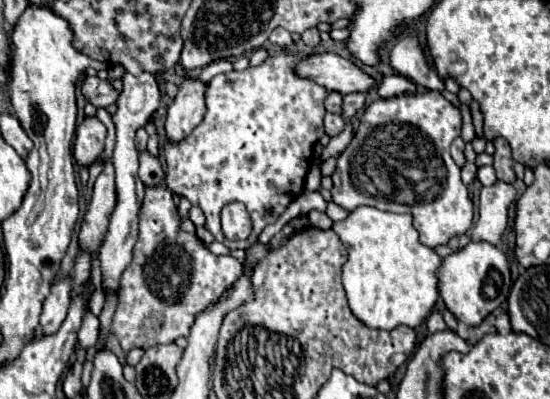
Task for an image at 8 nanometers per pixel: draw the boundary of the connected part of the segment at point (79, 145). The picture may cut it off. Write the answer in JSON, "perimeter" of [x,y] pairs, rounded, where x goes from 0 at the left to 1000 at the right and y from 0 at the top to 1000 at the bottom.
{"perimeter":[[[176,291],[155,296],[151,311],[140,316],[136,356],[133,356],[133,396],[144,416],[165,416],[187,381],[195,321],[180,306]]]}

